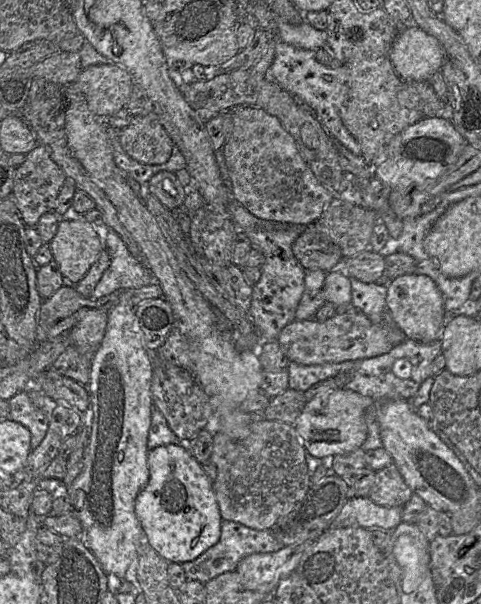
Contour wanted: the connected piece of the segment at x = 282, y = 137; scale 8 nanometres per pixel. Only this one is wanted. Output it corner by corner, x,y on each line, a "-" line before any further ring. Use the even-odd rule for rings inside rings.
241,105
231,111
233,130
222,149
234,200
263,220
296,226
318,220
334,197
307,165
293,136
263,108

